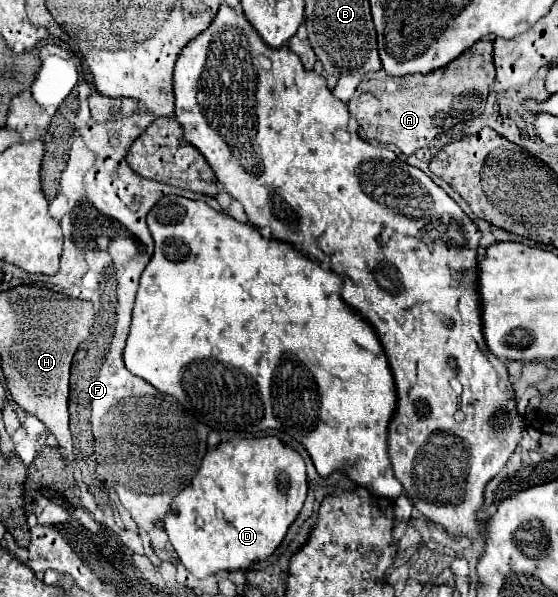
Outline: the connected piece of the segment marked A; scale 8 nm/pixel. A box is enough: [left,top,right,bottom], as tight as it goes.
[347,40,493,154]

